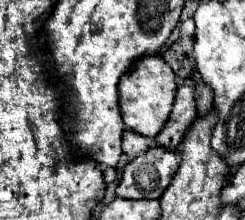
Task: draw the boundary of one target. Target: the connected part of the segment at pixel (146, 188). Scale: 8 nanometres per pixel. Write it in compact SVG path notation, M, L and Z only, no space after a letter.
M153 146L123 168L117 184L119 198L159 198L169 186L181 158L179 152Z

